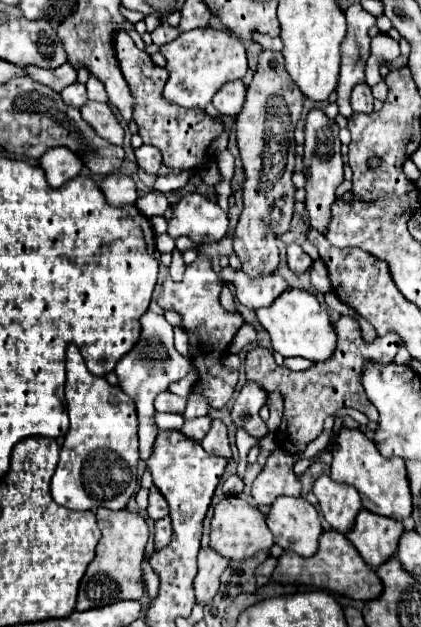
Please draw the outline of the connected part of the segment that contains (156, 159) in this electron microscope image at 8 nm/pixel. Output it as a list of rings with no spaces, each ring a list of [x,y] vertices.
[[[142,144],[140,148],[136,148],[136,162],[148,174],[162,172],[162,164],[164,164],[162,154],[158,154],[158,148],[148,144]]]

